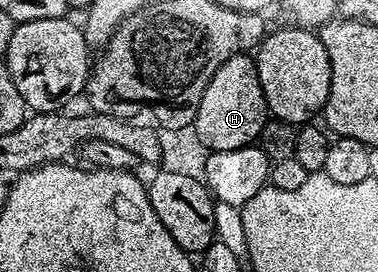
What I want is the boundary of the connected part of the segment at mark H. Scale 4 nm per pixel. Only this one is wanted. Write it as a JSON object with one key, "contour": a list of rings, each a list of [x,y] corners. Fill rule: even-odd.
{"contour":[[[237,54],[220,64],[216,76],[212,76],[200,104],[196,107],[196,117],[192,125],[198,130],[204,145],[215,151],[251,145],[261,135],[267,121],[268,111],[255,59],[246,54]]]}

